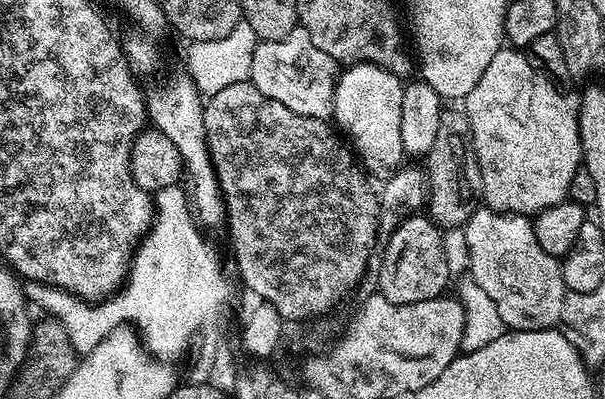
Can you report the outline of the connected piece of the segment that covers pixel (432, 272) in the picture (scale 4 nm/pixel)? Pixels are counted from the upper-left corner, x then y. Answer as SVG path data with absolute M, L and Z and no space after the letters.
M416 213L403 220L386 236L387 248L379 263L378 294L397 305L413 305L417 301L435 299L448 290L447 278L451 267L447 264L447 251L443 248L444 232L426 214Z

